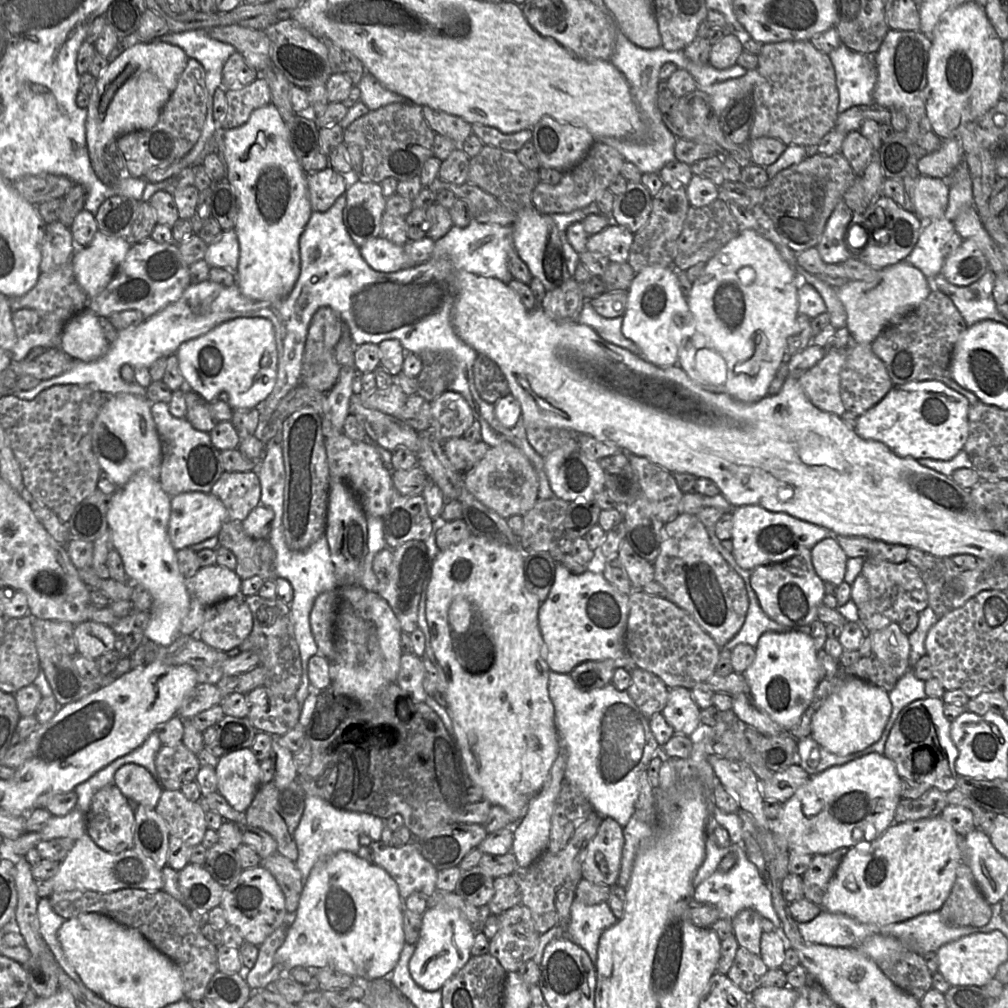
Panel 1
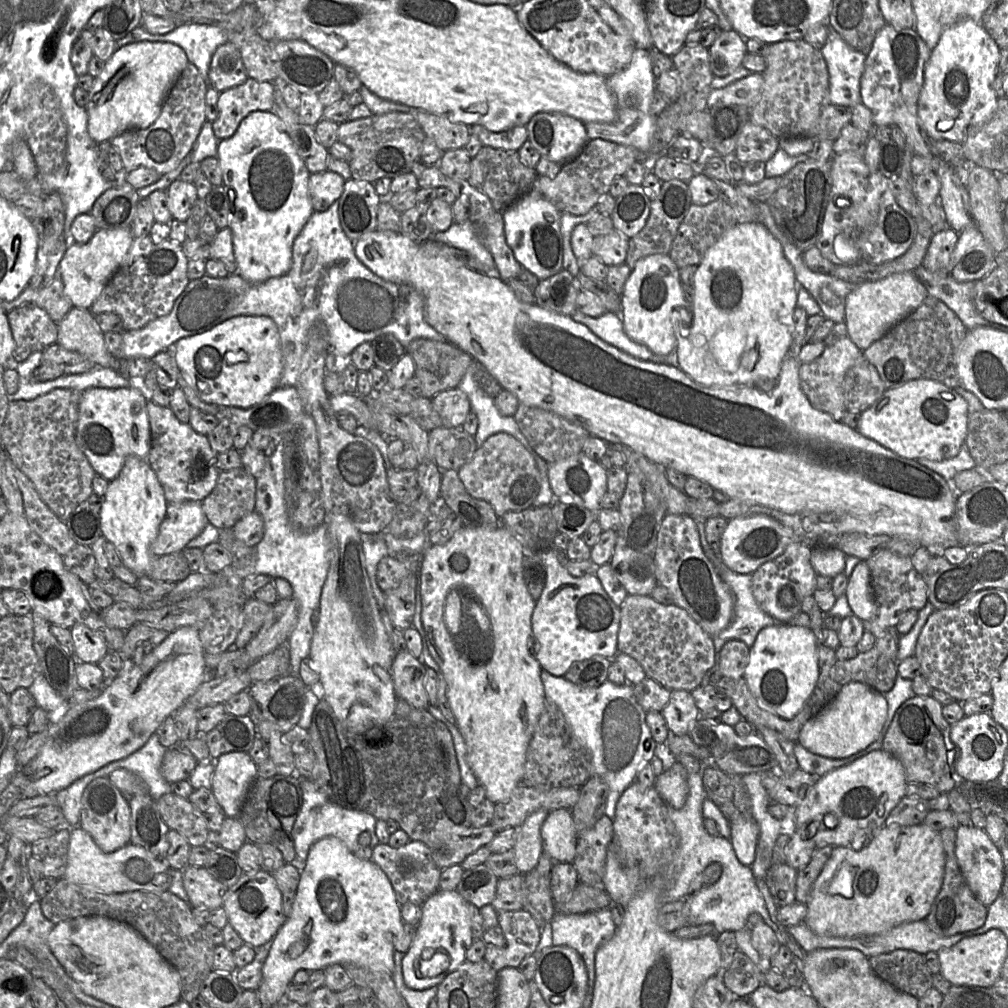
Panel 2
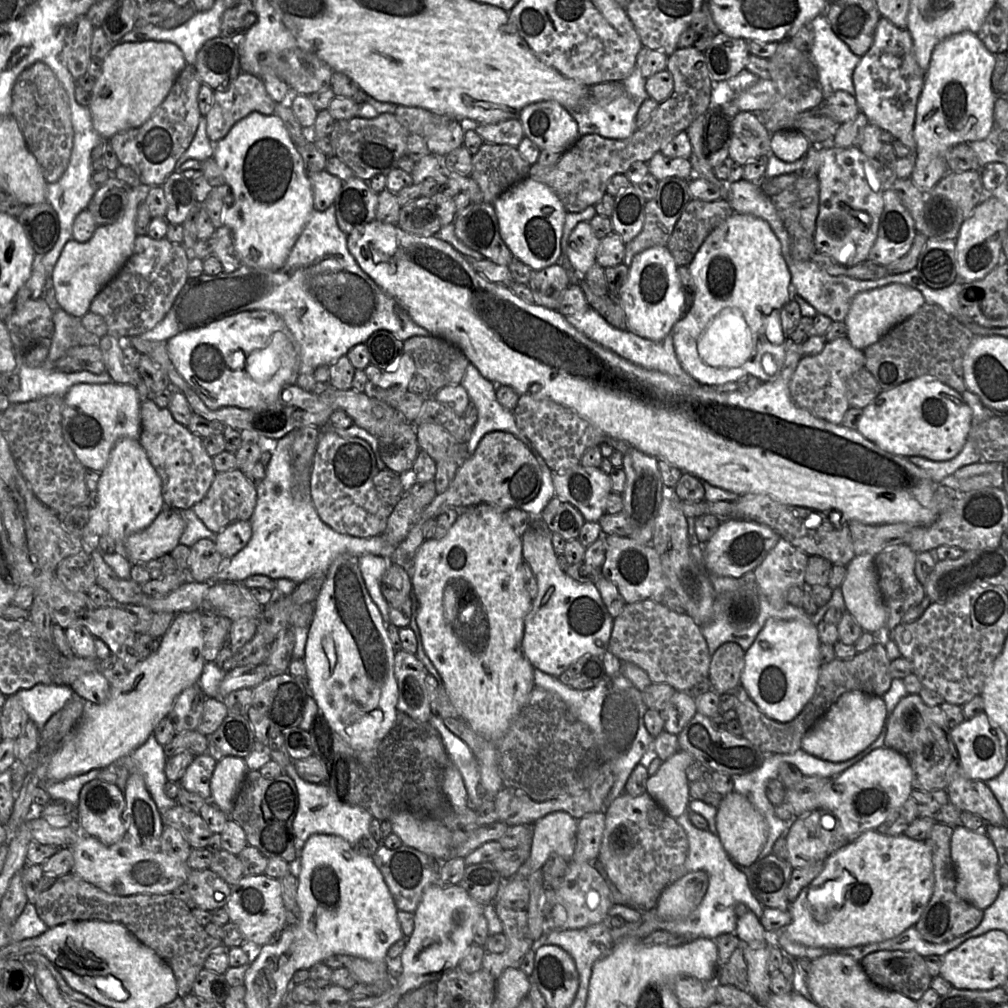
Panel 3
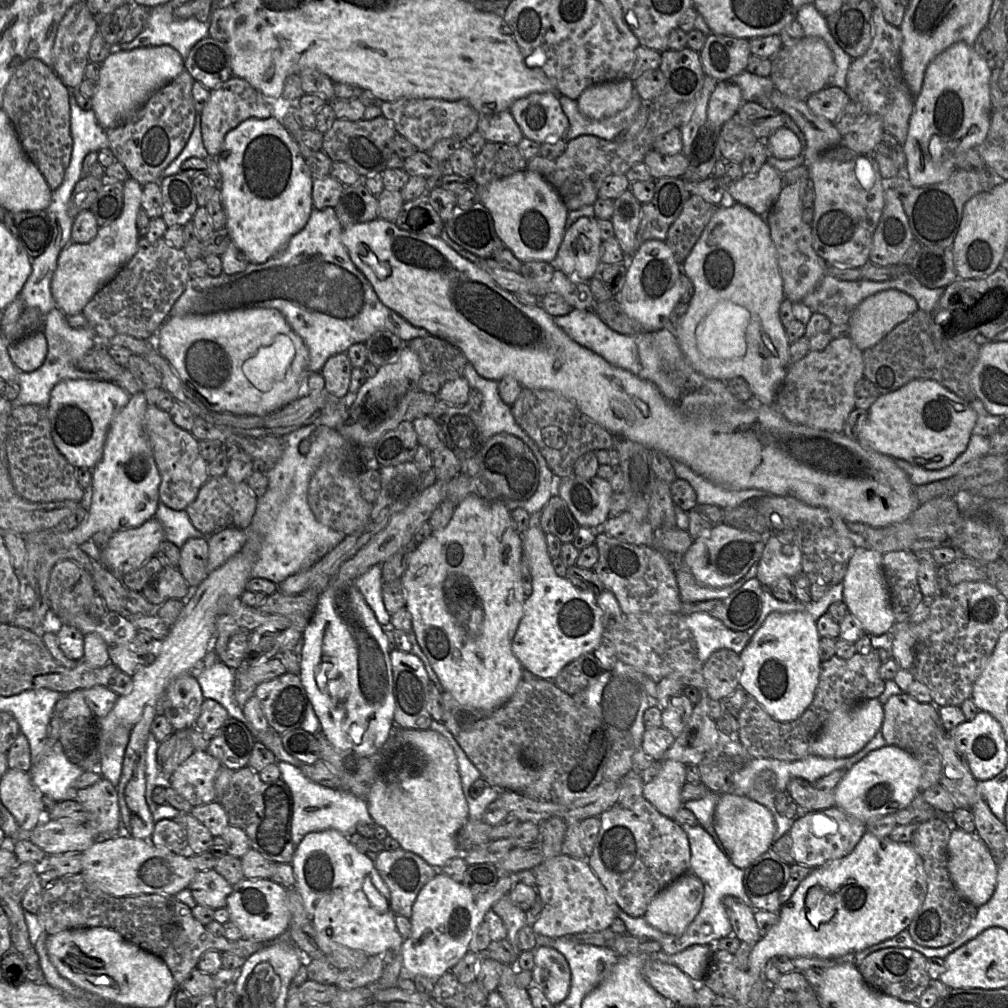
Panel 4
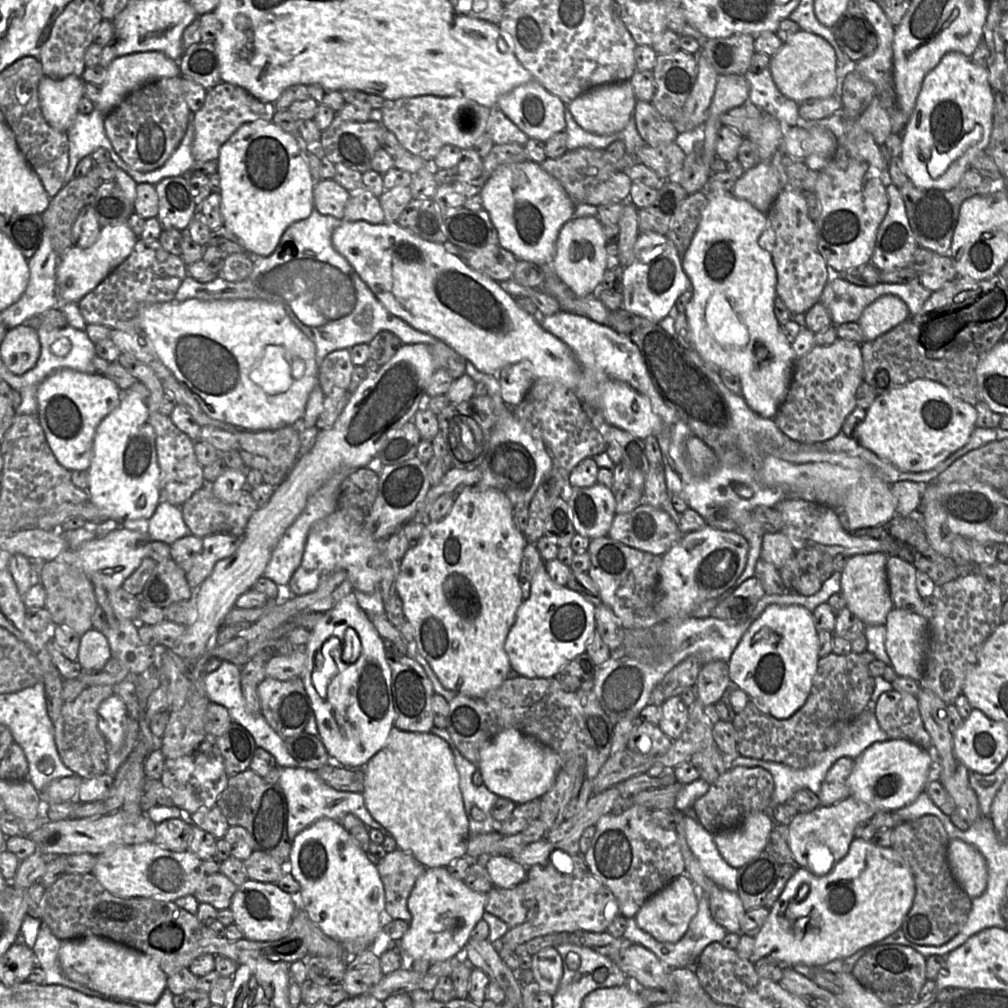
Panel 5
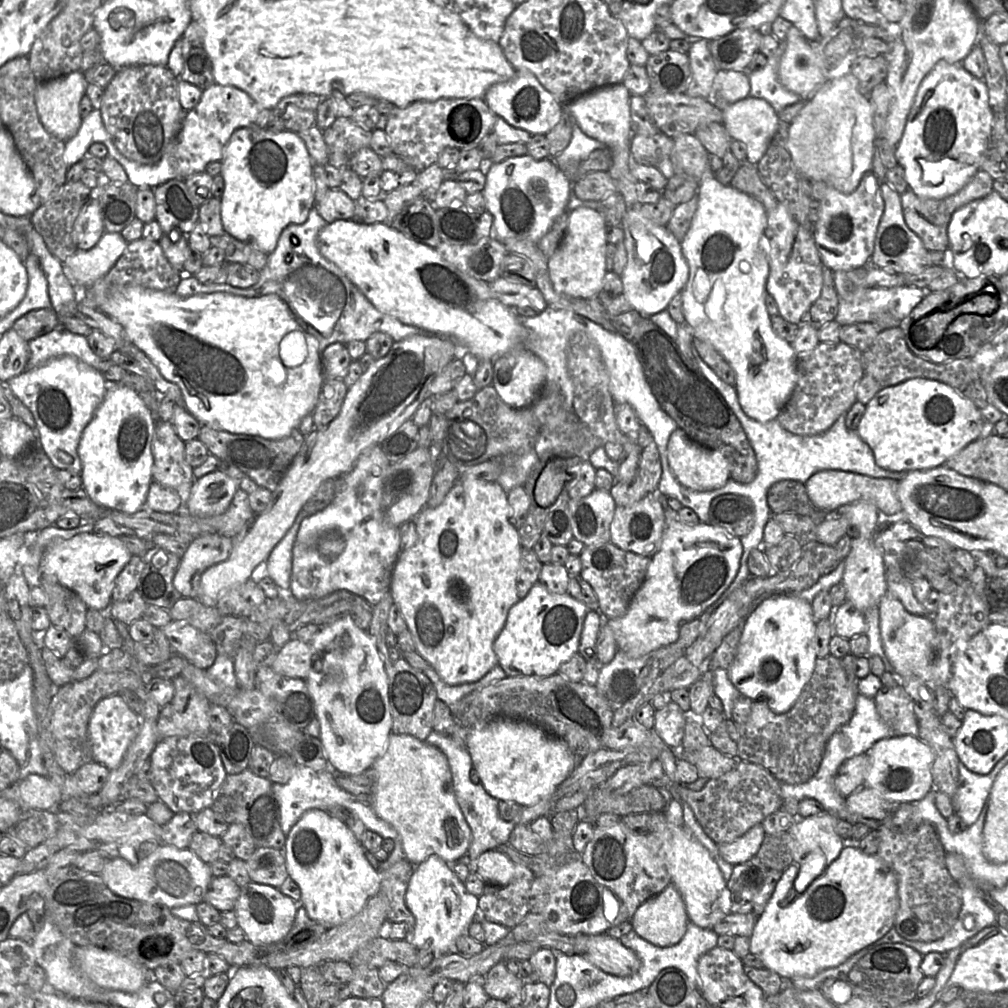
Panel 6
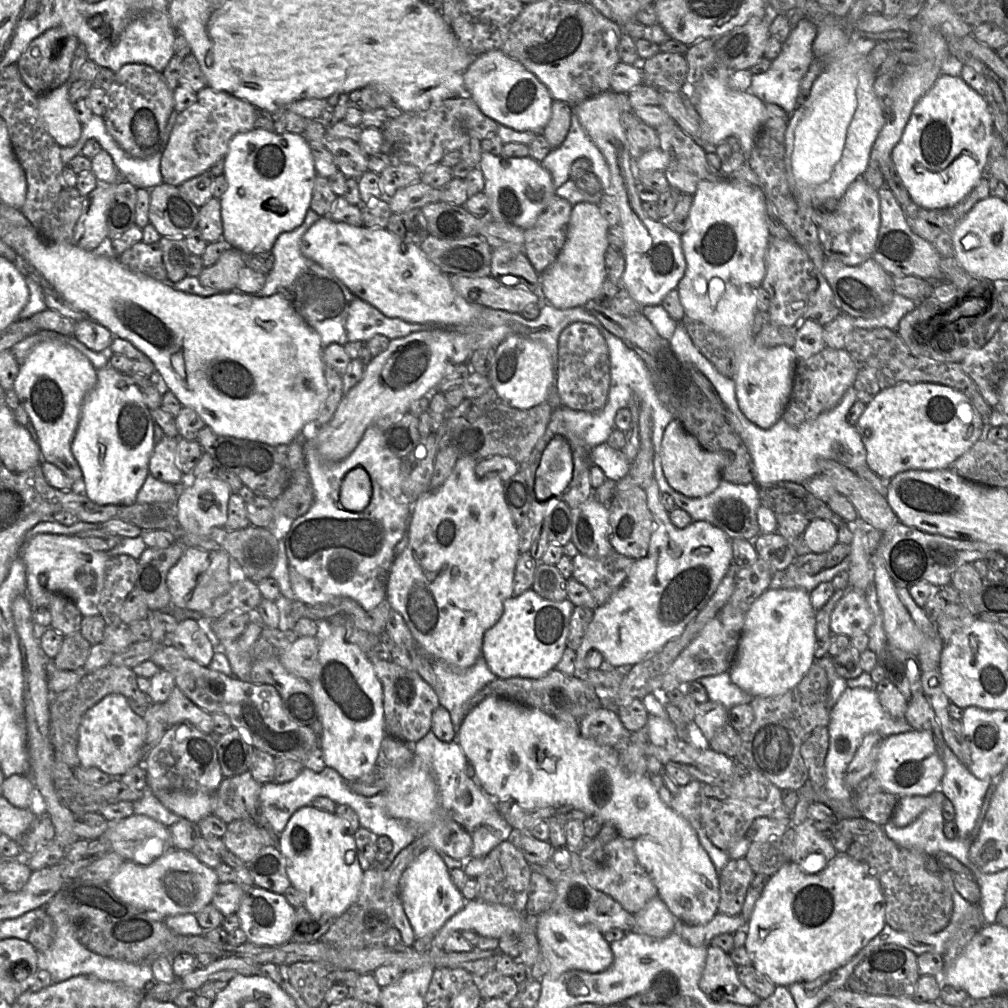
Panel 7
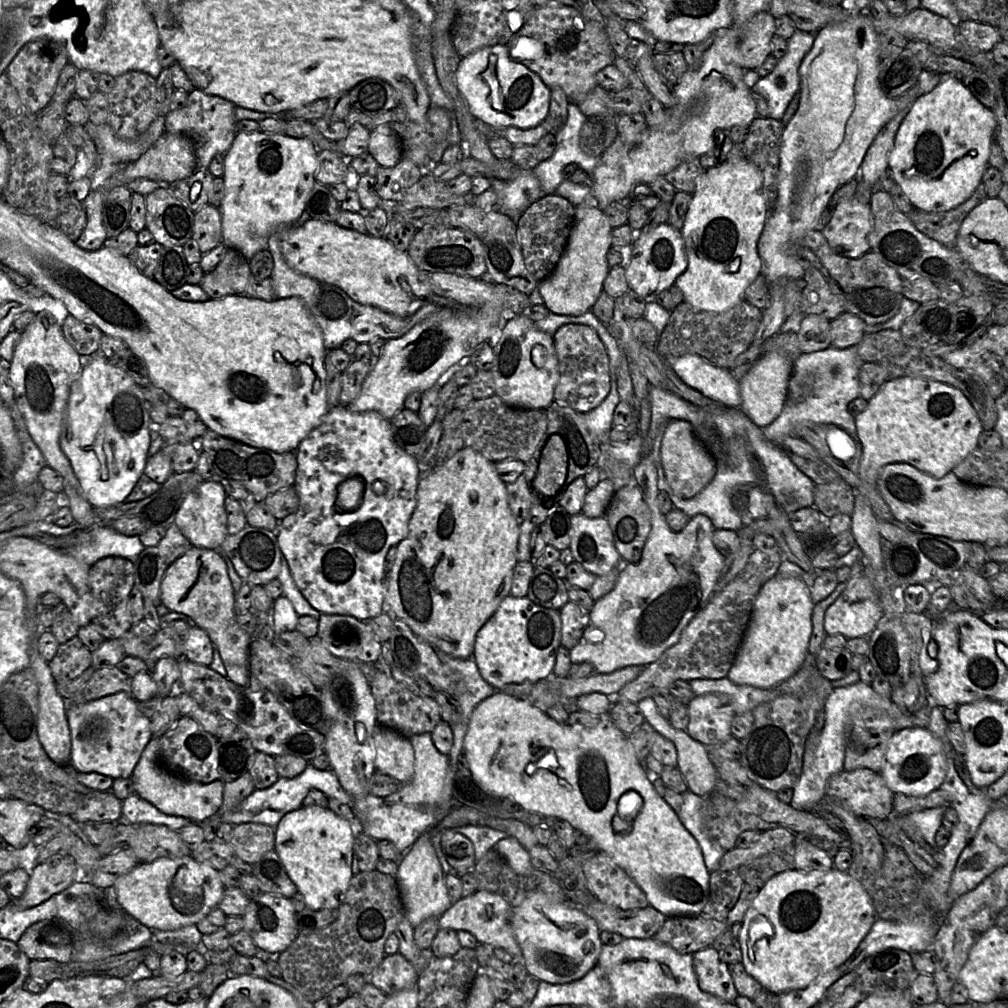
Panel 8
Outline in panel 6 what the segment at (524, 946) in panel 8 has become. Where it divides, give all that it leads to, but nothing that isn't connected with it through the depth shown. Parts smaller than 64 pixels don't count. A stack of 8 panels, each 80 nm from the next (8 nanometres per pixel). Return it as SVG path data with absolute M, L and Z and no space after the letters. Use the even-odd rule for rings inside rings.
M606 933L575 935L575 951L603 972L616 976L632 975L641 965L634 951Z

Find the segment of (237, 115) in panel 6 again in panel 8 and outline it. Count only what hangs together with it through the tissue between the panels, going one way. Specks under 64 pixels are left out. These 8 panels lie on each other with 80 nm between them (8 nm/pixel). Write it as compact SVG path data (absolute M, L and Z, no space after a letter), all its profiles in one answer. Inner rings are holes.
M194 89L188 93L187 102L178 110L165 115L165 132L181 133L191 138L194 144L197 169L207 168L216 154L225 154L230 148L236 134L236 106L219 95L205 93Z

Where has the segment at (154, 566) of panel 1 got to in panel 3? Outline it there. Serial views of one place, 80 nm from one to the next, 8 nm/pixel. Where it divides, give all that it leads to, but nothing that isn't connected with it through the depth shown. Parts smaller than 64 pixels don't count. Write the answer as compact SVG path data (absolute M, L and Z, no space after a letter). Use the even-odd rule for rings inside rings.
M124 438L113 448L109 461L100 473L97 487L98 503L89 520L90 543L102 535L110 536L116 543L116 553L123 554L123 543L133 533L146 529L166 507L162 496L162 481L149 461L139 440Z

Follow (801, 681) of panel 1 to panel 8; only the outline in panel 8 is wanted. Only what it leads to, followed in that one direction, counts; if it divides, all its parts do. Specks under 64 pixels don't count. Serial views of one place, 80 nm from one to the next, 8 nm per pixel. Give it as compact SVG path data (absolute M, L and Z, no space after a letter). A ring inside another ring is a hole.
M776 574L766 582L754 601L748 626L727 678L738 685L768 689L794 675L802 667L808 653L808 643L812 632L813 604L810 587L800 578L782 577Z

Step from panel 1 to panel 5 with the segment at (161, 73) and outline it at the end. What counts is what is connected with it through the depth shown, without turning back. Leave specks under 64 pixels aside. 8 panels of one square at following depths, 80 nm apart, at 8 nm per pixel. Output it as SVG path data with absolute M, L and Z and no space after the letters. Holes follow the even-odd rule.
M160 51L136 52L114 57L107 67L107 76L100 86L99 97L94 108L104 116L116 108L124 98L140 86L156 79L180 75L179 63Z

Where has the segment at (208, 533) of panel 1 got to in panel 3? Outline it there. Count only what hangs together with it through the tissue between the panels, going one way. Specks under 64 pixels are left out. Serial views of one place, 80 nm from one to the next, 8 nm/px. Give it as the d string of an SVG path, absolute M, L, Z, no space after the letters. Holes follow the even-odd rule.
M165 507L146 529L124 541L123 555L132 565L170 554L180 544L186 523L179 510Z

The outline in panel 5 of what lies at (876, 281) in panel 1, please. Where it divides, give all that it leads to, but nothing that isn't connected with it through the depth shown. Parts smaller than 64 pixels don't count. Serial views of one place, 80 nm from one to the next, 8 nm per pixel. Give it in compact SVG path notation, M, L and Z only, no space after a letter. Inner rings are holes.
M885 295L869 306L861 314L860 325L863 341L871 341L910 317L906 303L897 296Z

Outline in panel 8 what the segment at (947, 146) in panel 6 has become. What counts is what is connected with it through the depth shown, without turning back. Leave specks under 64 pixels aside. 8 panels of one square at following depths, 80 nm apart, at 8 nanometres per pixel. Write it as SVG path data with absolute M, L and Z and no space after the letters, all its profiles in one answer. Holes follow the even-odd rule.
M942 76L941 82L929 93L918 98L910 107L908 114L902 121L894 140L894 146L888 157L888 167L894 179L900 185L914 208L925 212L944 212L951 210L965 202L982 181L984 172L988 167L991 144L995 141L996 118L991 109L981 104L963 82L955 77Z

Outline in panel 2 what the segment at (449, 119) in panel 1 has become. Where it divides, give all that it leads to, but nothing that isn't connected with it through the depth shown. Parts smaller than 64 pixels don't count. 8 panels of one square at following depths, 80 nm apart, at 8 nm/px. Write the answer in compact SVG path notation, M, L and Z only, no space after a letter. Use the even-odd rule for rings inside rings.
M424 110L413 114L426 138L432 139L442 151L464 148L471 135L470 126Z

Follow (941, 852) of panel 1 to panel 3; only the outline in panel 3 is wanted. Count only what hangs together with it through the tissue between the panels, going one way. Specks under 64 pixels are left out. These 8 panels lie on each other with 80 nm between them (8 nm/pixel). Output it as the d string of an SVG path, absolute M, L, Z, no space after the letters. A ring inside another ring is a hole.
M868 830L826 859L820 874L790 903L792 920L783 932L791 941L826 949L885 941L915 926L933 889L932 855L924 840Z

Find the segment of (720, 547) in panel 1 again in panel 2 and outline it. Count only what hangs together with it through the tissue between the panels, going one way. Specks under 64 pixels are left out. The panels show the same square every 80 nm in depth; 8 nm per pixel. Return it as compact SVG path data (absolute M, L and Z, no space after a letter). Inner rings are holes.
M696 520L699 537L700 537L700 543L702 546L702 549L707 556L707 558L713 563L717 573L721 577L721 579L728 584L730 587L733 596L734 596L734 611L733 611L733 618L730 623L730 625L721 631L718 635L713 637L713 643L715 647L716 654L718 656L720 650L724 646L724 644L729 640L741 640L743 641L749 648L751 648L757 638L758 633L765 627L768 626L774 626L774 625L784 625L784 626L804 626L811 628L811 619L810 616L805 613L801 612L789 621L781 621L779 619L776 619L763 611L759 604L757 603L753 590L752 590L752 574L740 574L733 570L731 570L729 567L726 566L726 564L723 562L721 553L720 552L714 552L714 549L712 546L708 543L705 536L705 520Z

